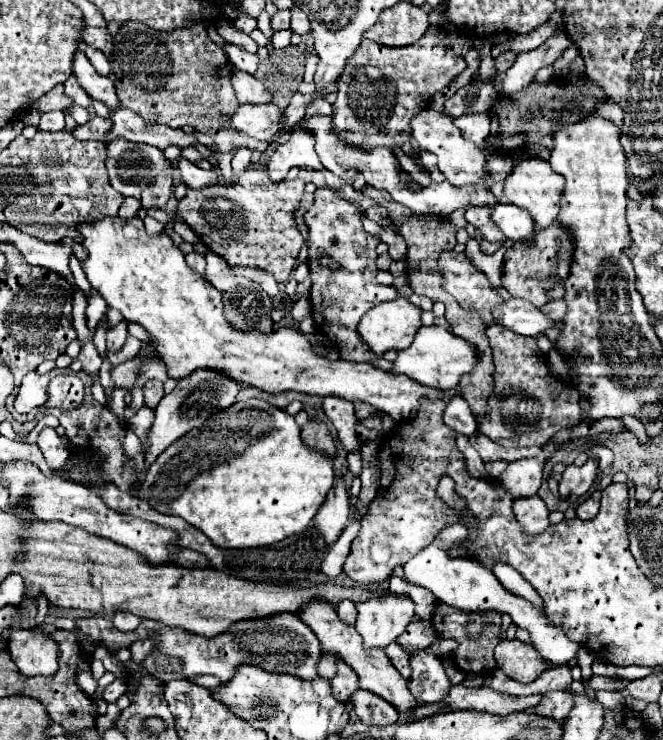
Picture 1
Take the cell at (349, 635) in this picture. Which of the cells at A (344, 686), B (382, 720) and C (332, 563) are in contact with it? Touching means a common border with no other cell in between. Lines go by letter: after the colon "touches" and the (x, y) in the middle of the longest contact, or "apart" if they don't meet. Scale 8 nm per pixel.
A: touches (352, 670)
B: touches (381, 697)
C: apart

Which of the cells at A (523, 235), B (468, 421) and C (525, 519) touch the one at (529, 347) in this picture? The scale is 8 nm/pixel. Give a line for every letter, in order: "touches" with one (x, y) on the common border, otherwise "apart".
A: apart
B: touches (476, 422)
C: apart

